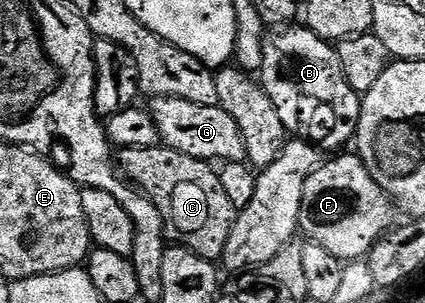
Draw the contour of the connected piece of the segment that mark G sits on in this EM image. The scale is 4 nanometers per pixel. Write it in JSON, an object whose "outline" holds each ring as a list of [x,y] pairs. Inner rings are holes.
{"outline":[[[175,97],[153,99],[151,105],[153,105],[151,114],[160,135],[160,142],[164,146],[170,147],[172,151],[206,161],[221,158],[226,163],[246,162],[240,125],[235,117],[225,112],[223,108],[218,105],[204,107]]]}

